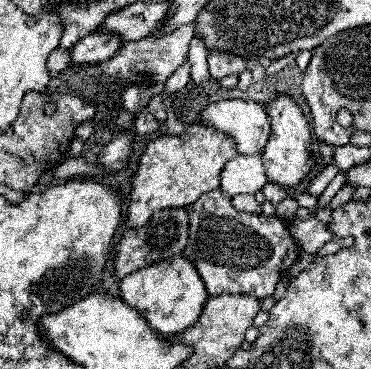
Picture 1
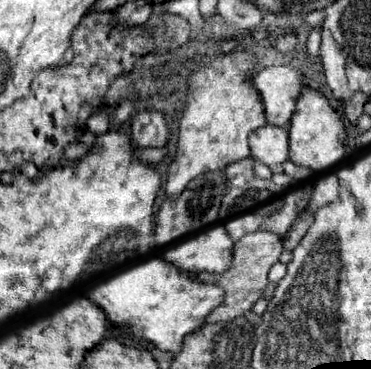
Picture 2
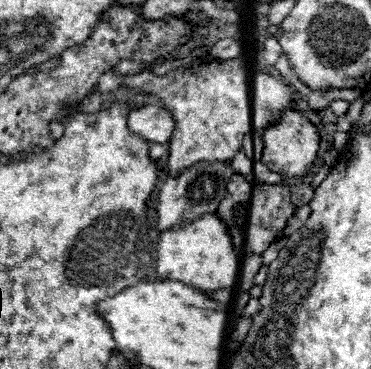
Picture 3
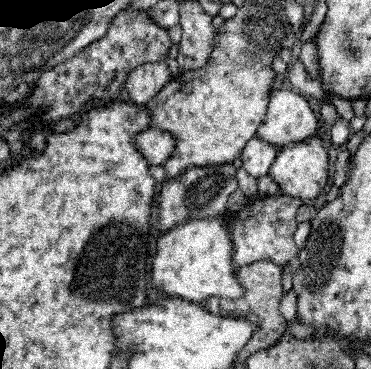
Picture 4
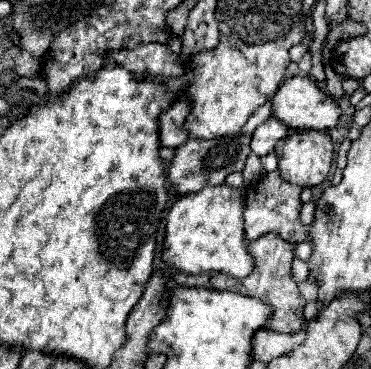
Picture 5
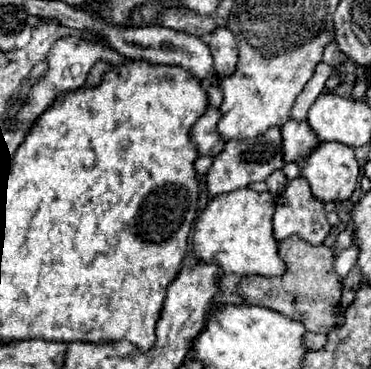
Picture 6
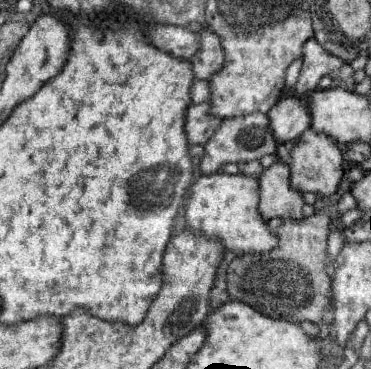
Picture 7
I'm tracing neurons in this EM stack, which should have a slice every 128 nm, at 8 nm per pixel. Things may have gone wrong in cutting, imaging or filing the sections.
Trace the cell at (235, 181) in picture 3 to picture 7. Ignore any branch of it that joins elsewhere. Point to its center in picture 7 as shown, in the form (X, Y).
(278, 199)

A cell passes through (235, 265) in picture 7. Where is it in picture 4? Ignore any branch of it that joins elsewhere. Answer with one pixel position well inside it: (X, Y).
(260, 304)

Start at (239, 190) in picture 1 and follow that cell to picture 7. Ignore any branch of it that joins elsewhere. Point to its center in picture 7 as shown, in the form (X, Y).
(290, 117)

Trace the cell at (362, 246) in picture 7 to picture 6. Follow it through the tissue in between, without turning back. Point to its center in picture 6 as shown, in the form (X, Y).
(345, 360)

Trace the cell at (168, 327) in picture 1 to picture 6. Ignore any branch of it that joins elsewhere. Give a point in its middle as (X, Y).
(235, 232)

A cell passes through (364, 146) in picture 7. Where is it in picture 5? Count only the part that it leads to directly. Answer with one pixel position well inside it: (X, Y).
(363, 118)

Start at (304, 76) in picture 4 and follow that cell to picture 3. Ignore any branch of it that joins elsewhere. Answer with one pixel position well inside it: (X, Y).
(272, 49)

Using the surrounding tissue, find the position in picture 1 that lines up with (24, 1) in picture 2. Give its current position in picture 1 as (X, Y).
(14, 21)

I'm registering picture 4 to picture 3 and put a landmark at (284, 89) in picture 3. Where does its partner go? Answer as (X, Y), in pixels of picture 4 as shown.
(296, 107)

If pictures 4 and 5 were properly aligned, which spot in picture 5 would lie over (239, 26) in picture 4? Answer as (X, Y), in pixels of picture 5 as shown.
(243, 8)

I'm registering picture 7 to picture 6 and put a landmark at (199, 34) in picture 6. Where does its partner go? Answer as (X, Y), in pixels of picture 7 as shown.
(178, 23)

